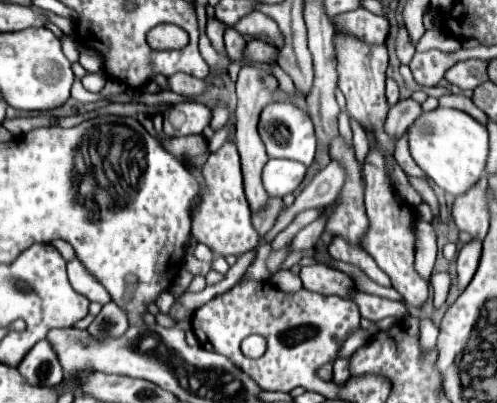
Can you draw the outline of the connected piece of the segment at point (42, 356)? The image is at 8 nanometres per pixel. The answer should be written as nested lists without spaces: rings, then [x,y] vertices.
[[[38,341],[26,353],[18,371],[32,387],[56,387],[62,383],[62,367],[58,367],[58,357],[46,341]]]

